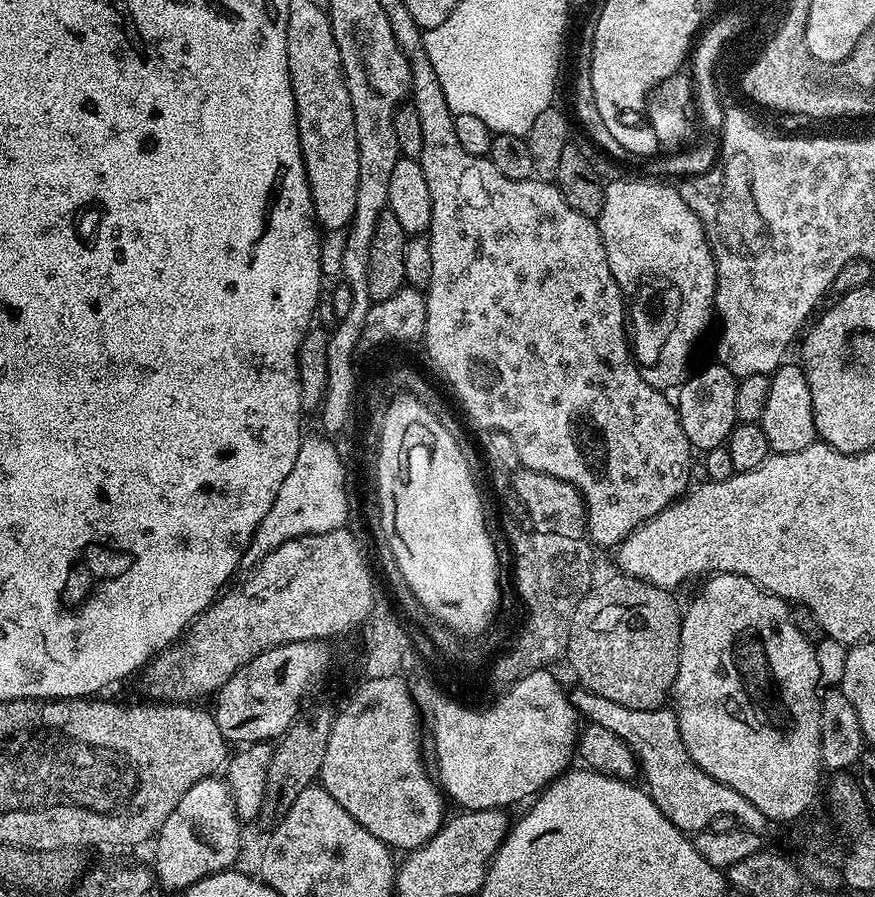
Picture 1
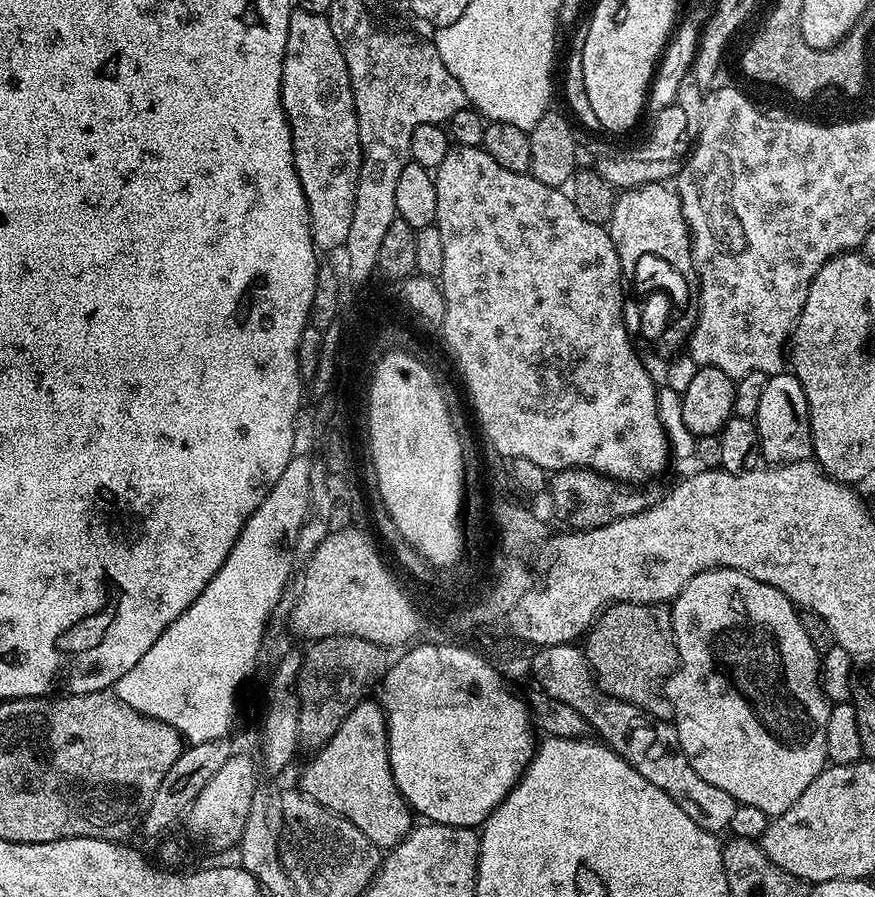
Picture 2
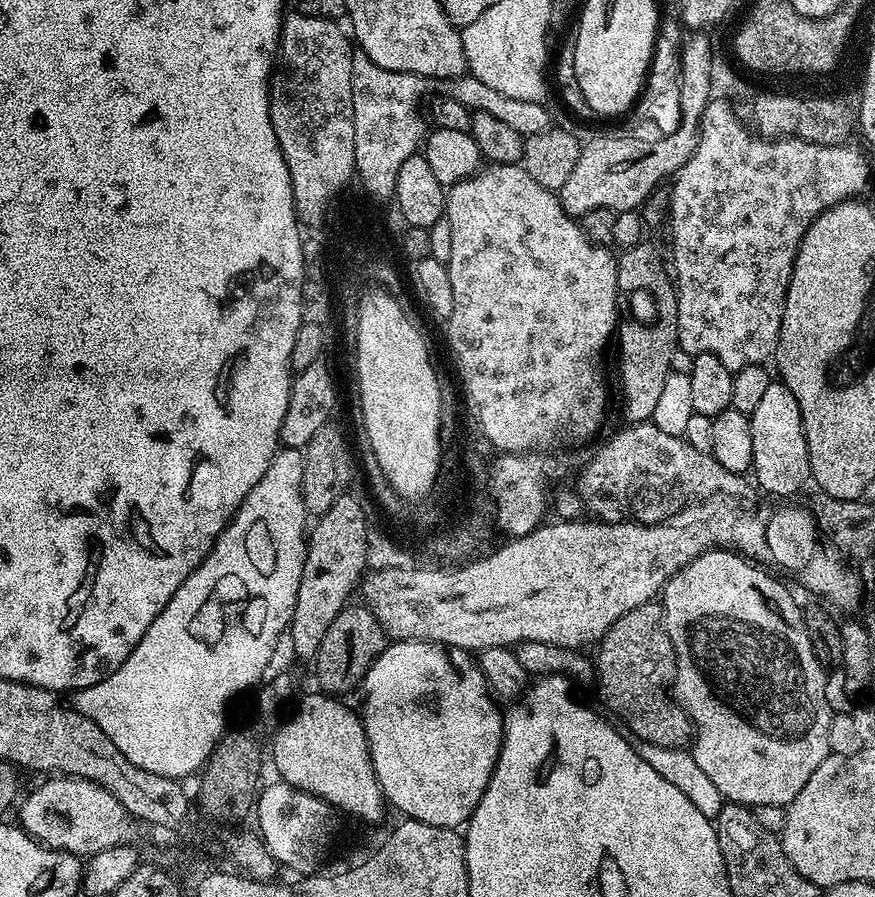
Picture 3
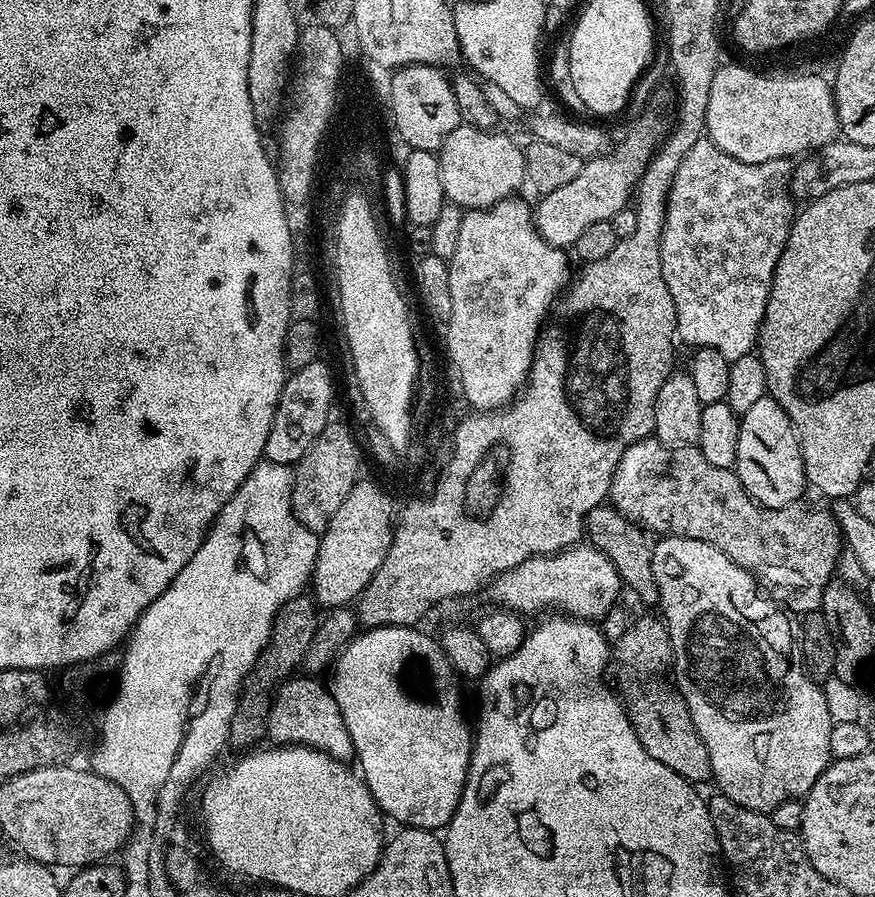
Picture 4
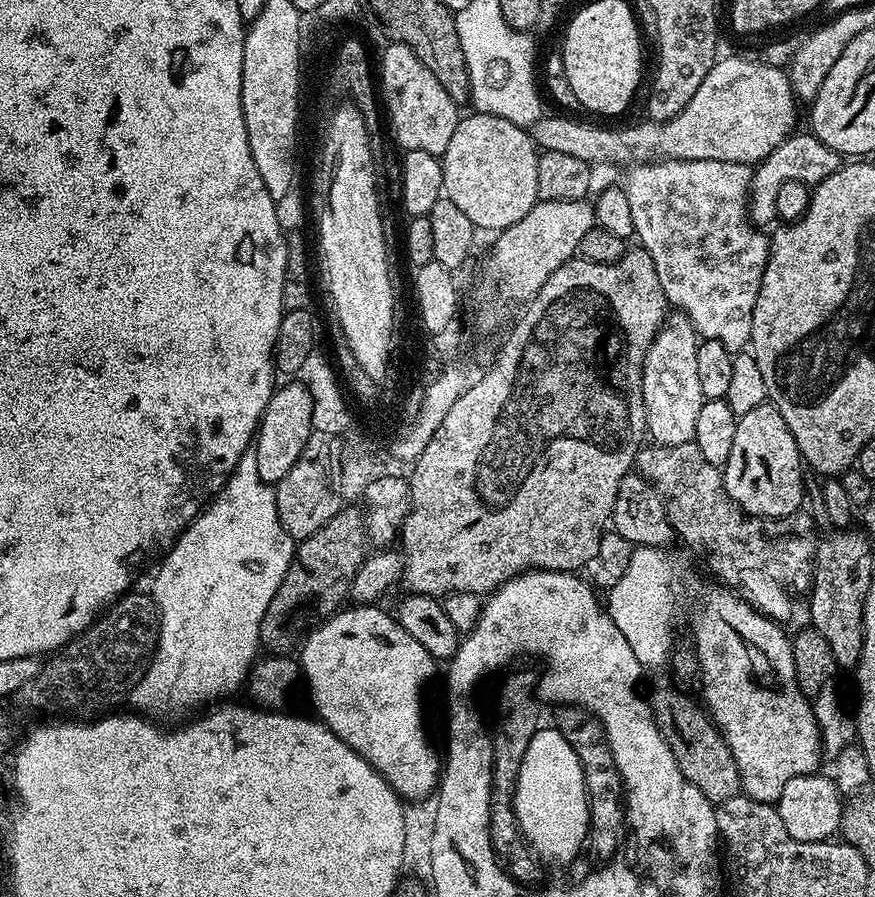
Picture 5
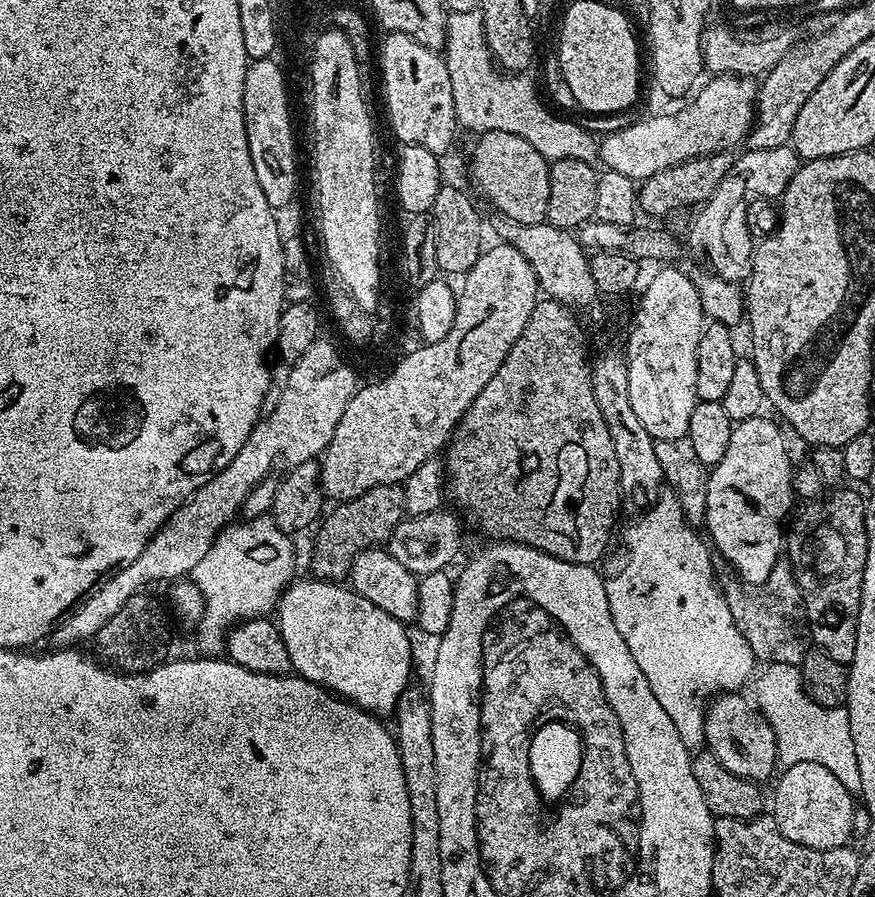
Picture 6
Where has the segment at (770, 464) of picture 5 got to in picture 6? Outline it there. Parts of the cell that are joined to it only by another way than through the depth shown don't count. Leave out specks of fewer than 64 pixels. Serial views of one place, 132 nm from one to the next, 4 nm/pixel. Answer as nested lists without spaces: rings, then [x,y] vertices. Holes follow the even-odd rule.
[[[761,414],[749,420],[739,421],[732,429],[730,446],[726,446],[726,454],[722,454],[722,462],[715,464],[707,473],[708,489],[703,527],[708,528],[709,534],[712,535],[711,543],[714,548],[716,543],[717,550],[740,571],[739,579],[748,586],[763,585],[771,576],[772,567],[782,556],[782,529],[793,511],[793,466],[787,461],[781,443],[779,423],[775,419],[767,420],[766,417],[767,415]]]

